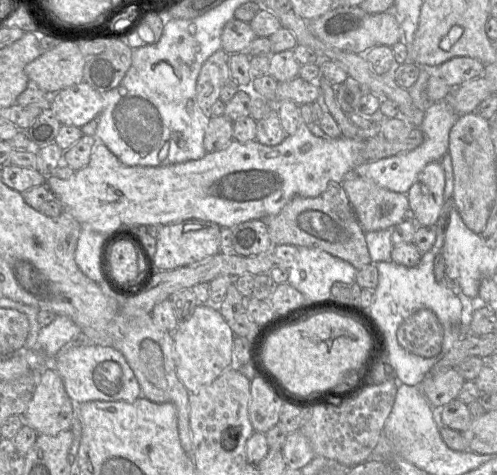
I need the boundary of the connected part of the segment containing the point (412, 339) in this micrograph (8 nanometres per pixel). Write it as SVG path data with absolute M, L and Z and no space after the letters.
M422 308L410 315L398 328L397 340L408 352L431 358L442 351L443 327L436 314Z

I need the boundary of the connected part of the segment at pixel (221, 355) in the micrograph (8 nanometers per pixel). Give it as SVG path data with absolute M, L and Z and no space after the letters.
M208 303L198 304L188 320L179 321L172 335L176 352L177 377L189 393L200 391L228 368L238 369L238 365L234 363L233 354L235 335L218 307Z

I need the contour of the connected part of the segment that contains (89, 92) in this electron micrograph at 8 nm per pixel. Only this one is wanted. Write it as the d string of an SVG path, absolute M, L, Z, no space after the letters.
M81 81L52 95L50 108L62 125L82 127L101 113L103 95Z

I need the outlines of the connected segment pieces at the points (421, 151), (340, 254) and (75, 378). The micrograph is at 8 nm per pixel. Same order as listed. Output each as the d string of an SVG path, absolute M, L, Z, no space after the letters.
M420 67L418 80L408 89L414 105L425 111L423 122L419 127L424 135L423 143L416 149L407 153L400 153L374 162L363 163L349 172L347 177L359 176L368 178L380 187L393 192L407 194L420 172L429 163L439 162L443 156L448 154L450 130L459 116L452 110L446 100L435 103L429 102L426 94L427 82L435 69L437 68Z
M342 184L331 185L317 197L295 197L277 215L264 220L273 245L293 245L321 249L334 257L350 263L357 270L372 263L365 239L365 231L358 222Z
M70 344L46 368L54 368L58 372L66 393L76 405L88 401L133 402L142 395L133 370L123 354L113 347Z

